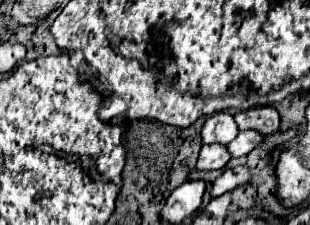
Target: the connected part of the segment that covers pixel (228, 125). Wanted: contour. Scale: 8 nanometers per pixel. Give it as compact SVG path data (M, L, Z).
M217 112L207 116L201 130L201 138L205 144L213 144L213 142L229 144L237 134L239 134L239 126L229 112Z

